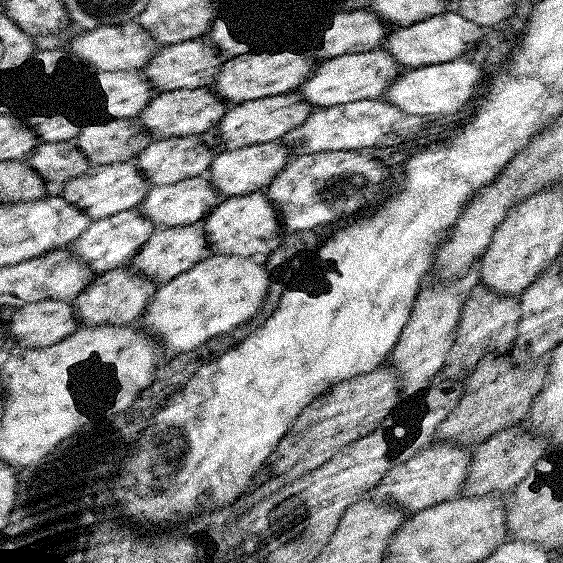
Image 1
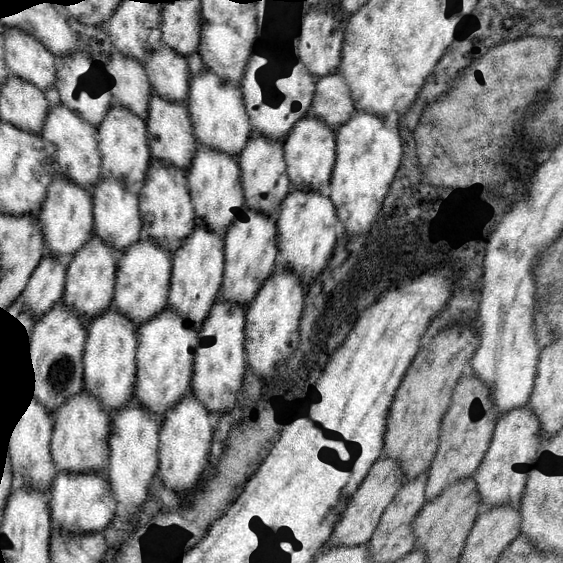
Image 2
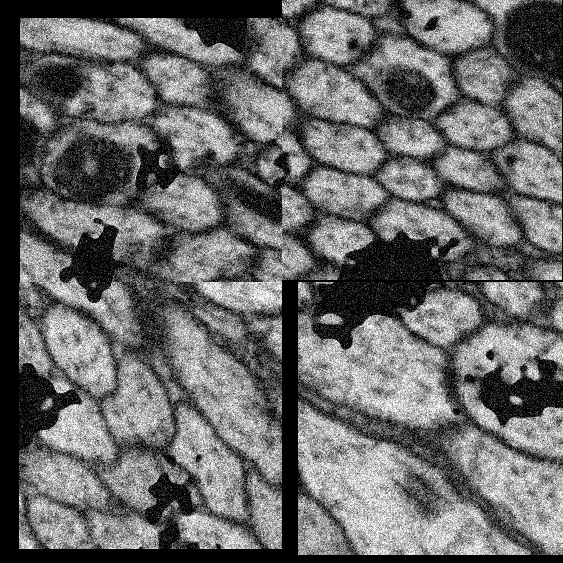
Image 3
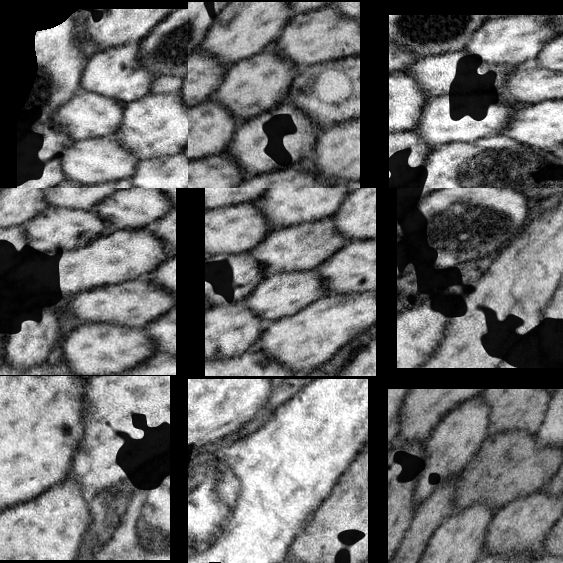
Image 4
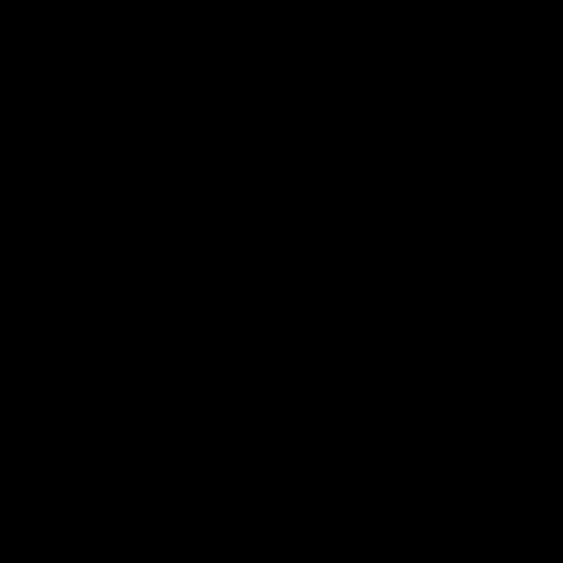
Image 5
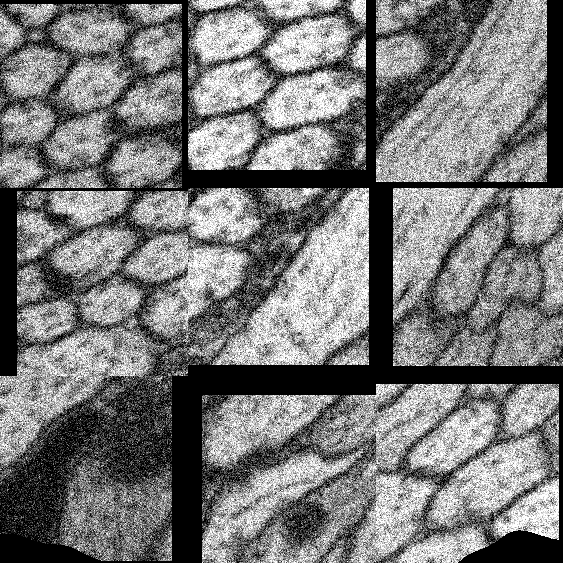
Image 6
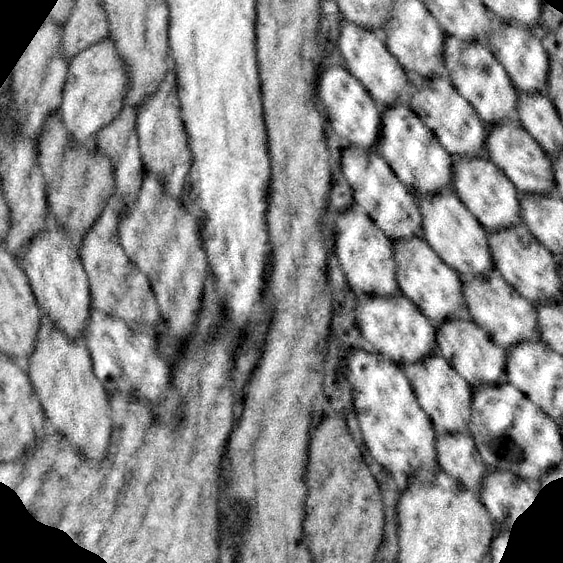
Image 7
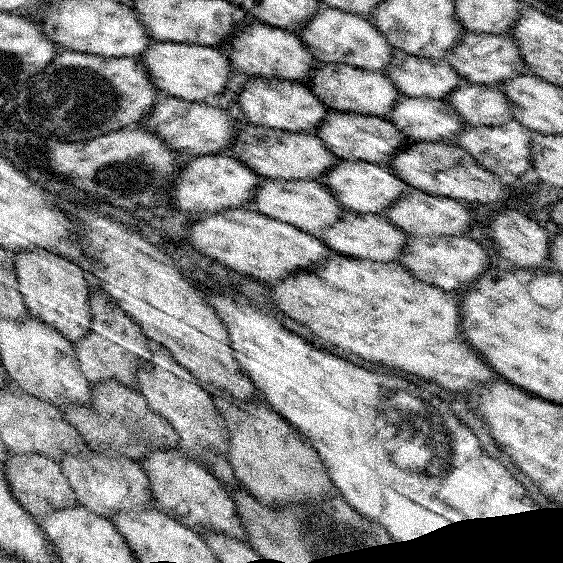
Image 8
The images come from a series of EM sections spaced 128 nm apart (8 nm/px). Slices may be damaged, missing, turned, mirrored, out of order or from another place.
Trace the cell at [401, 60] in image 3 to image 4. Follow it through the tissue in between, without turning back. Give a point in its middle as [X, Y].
[158, 125]

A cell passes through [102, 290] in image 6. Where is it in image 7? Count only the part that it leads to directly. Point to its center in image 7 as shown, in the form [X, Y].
[458, 458]

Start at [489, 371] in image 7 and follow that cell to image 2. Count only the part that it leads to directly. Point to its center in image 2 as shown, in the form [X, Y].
[266, 184]

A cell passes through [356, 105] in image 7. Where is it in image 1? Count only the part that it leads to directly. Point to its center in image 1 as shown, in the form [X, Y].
[432, 91]

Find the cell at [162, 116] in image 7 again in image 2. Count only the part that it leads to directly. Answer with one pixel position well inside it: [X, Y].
[364, 510]

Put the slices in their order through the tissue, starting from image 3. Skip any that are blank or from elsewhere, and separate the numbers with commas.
3, 8, 4, 1, 6, 2, 7

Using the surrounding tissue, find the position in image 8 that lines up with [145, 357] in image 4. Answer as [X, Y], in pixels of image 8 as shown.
[433, 273]

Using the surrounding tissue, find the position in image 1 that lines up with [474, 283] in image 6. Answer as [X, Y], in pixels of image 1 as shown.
[459, 306]

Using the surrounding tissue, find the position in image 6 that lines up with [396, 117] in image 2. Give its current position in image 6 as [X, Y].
[134, 363]

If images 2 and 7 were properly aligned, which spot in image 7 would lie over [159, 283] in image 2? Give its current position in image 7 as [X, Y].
[459, 184]

